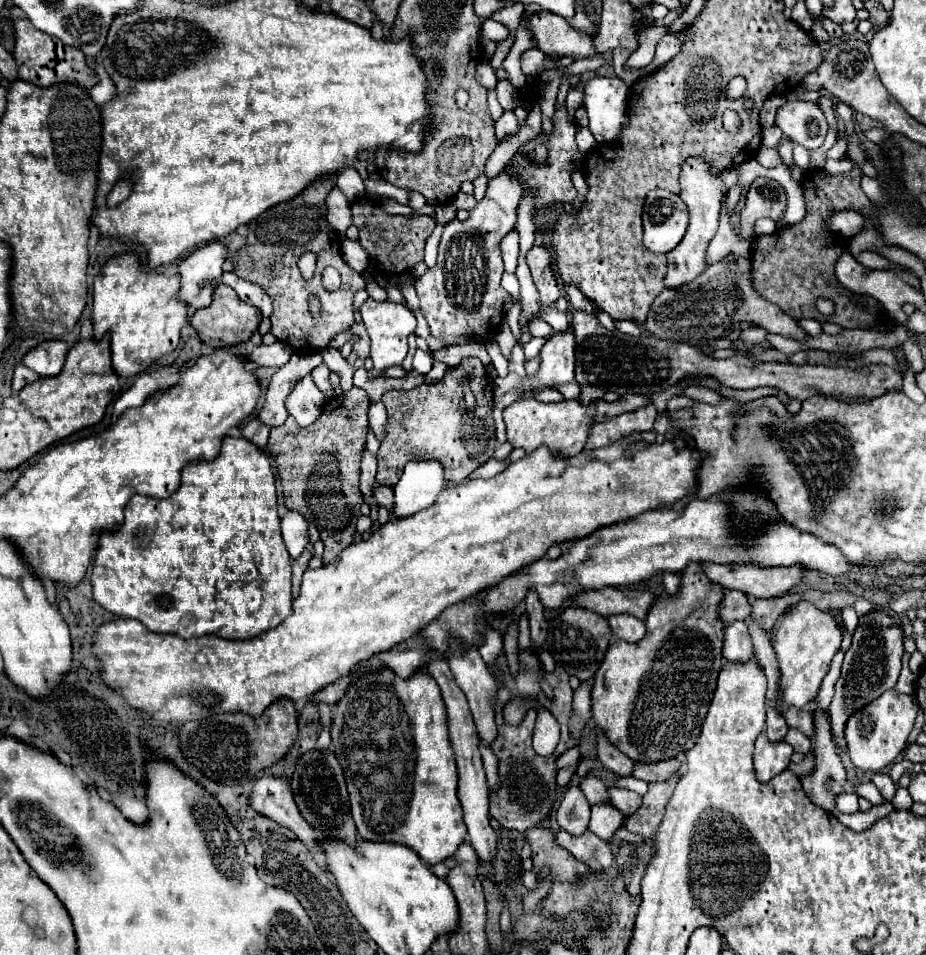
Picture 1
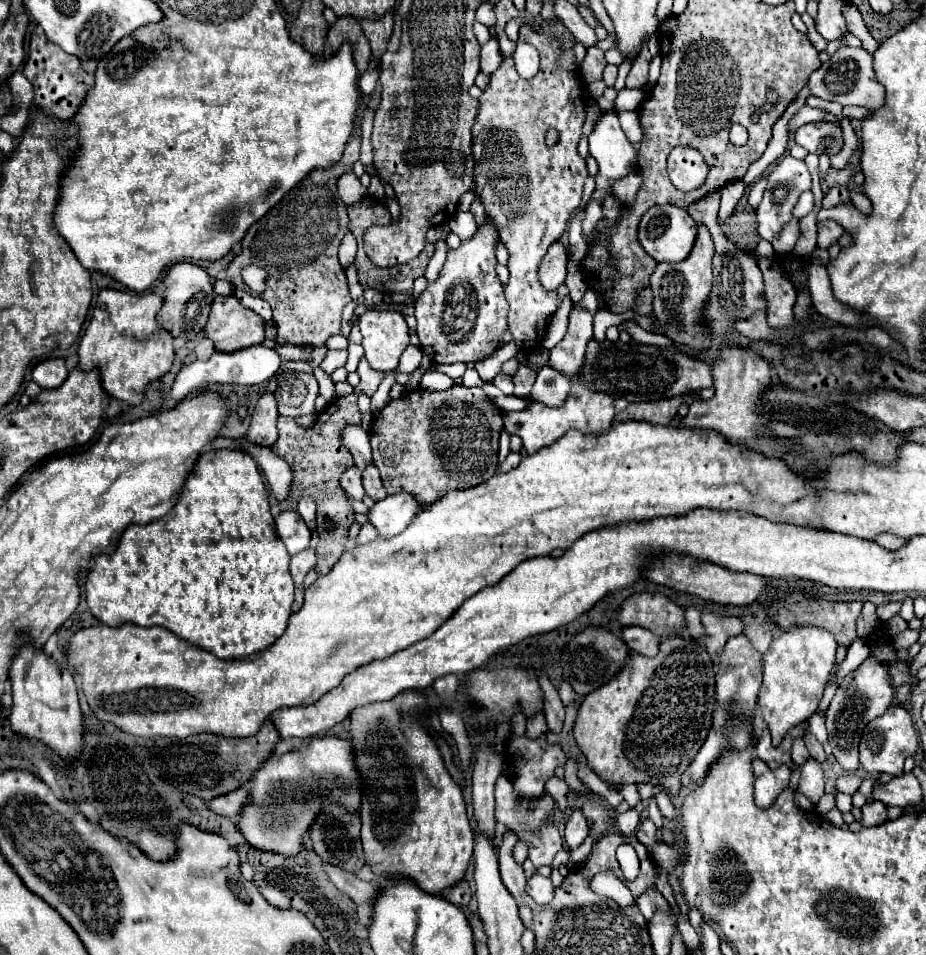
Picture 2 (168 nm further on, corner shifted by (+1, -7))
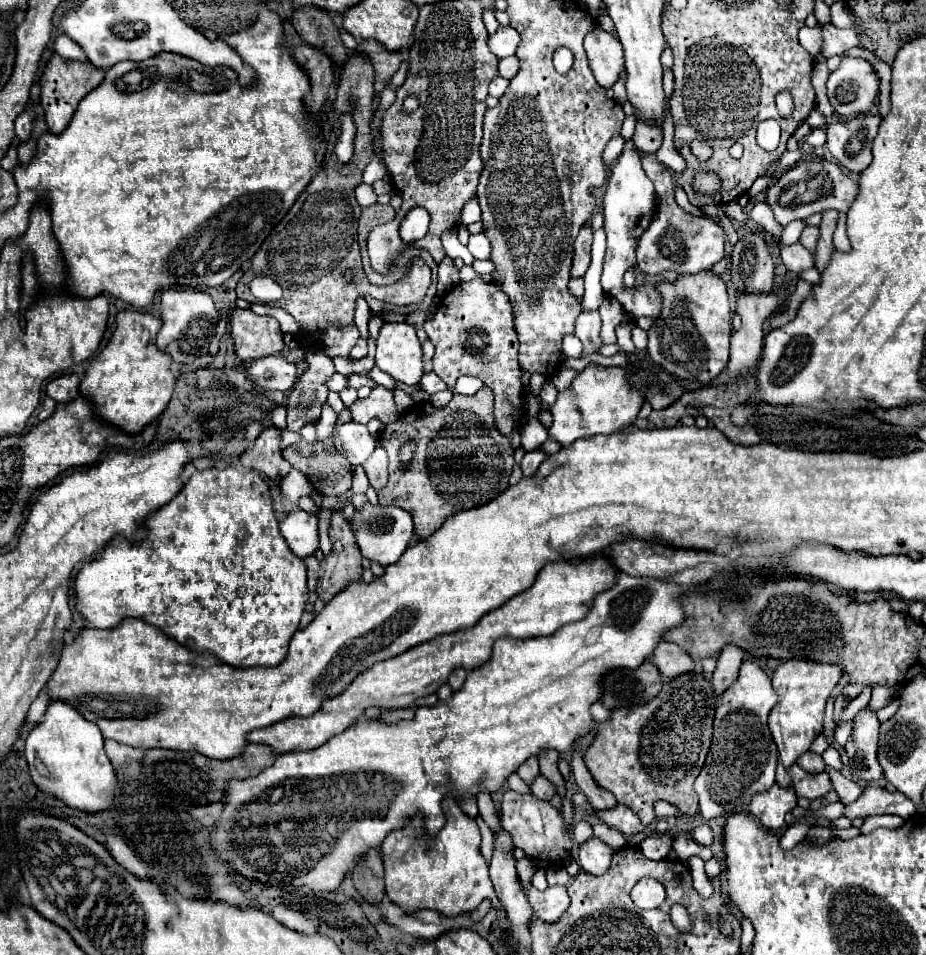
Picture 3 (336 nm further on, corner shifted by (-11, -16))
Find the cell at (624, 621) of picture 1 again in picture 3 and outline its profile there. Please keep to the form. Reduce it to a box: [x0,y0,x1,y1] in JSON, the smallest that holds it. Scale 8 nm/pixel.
[650,640,694,680]

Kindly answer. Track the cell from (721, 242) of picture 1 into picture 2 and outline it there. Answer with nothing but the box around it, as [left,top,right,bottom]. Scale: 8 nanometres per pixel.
[718,181,746,221]

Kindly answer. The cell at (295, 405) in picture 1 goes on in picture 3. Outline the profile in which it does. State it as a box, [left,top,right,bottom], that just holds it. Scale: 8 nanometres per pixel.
[288,350,334,432]

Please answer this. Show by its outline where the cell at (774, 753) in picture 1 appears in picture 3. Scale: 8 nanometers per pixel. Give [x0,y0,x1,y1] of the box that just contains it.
[750,784,798,830]

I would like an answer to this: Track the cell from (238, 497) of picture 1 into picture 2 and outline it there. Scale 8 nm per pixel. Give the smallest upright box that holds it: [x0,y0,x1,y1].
[84,449,294,659]

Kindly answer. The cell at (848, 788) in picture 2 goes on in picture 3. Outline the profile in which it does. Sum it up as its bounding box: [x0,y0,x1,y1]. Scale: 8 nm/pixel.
[826,768,864,804]

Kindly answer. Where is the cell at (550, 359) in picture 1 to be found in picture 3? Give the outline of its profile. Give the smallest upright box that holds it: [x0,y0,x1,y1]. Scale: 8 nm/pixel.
[574,312,604,356]

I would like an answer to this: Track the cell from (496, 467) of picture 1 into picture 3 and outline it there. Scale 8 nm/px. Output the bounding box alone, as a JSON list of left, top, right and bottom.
[520,450,546,476]

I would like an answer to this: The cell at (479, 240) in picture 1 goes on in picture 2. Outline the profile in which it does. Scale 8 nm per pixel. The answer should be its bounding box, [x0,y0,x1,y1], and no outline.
[414,223,508,365]

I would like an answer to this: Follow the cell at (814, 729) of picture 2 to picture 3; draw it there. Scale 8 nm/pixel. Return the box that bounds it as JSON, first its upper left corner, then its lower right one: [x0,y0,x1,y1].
[822,746,842,770]

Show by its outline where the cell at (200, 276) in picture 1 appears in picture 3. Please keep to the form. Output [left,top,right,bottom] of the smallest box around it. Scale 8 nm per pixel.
[156,288,218,364]

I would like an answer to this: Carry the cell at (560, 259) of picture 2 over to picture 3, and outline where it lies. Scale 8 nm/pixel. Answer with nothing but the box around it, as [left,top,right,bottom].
[570,224,592,278]

